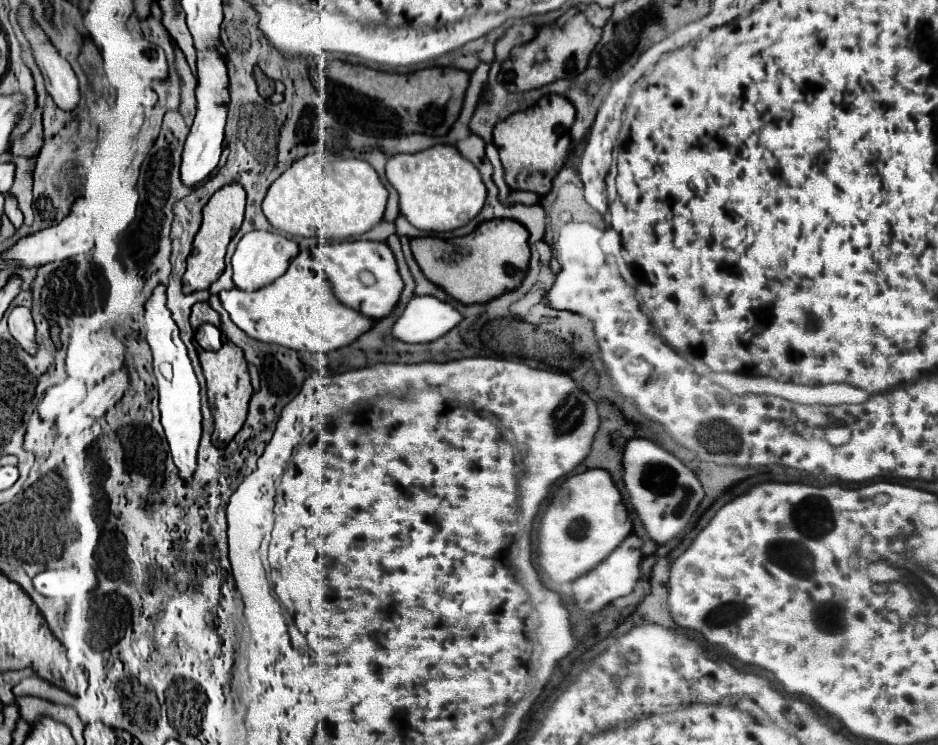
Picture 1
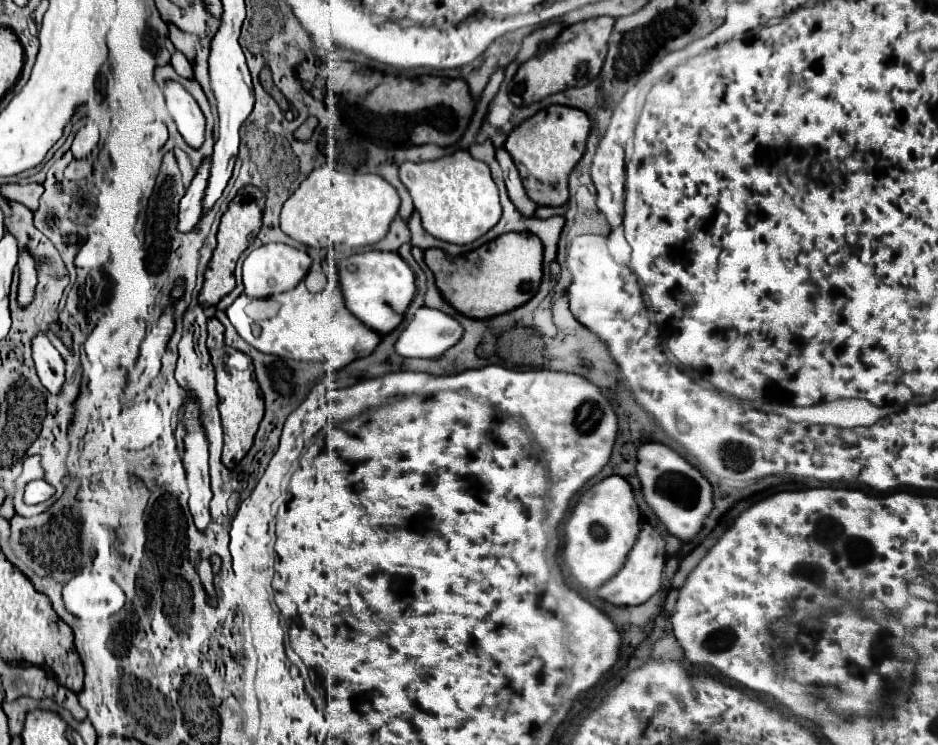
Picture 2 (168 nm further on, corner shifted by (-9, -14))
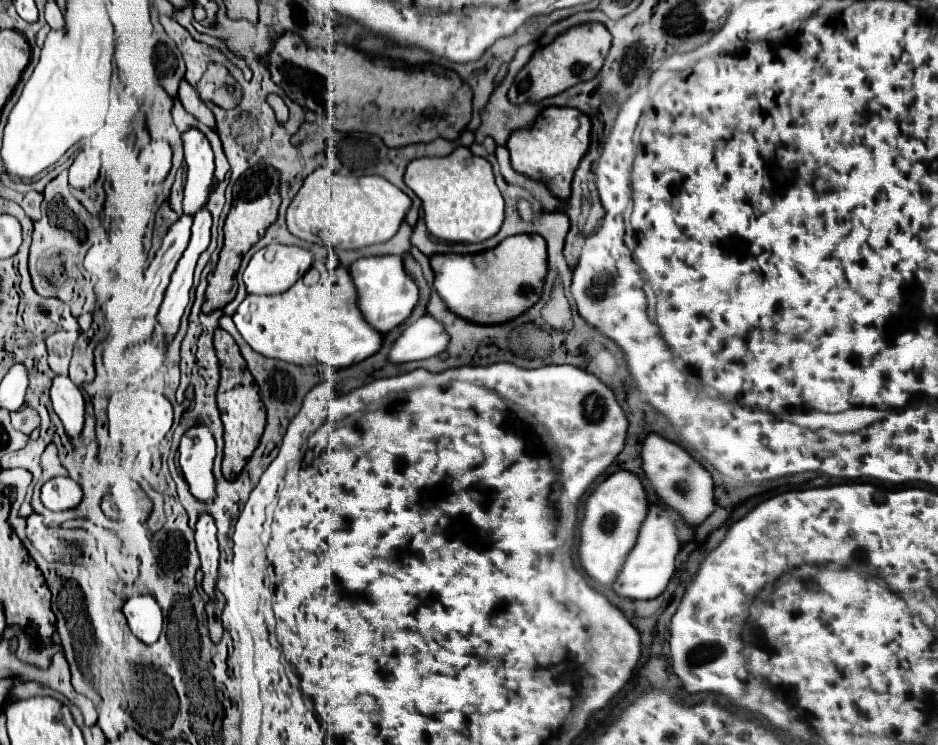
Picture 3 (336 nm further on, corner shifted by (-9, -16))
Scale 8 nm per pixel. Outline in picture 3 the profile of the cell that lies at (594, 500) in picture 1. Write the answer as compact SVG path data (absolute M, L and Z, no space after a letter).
M619 470L605 478L585 502L585 516L581 522L579 558L587 574L599 584L613 584L627 554L637 542L639 528L647 516L649 502L641 480L627 470Z

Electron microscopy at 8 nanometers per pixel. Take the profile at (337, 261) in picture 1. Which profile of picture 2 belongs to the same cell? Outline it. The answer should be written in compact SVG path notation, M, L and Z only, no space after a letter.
M371 250L341 260L339 282L349 312L379 334L389 334L401 324L403 314L415 296L415 276L397 252Z

